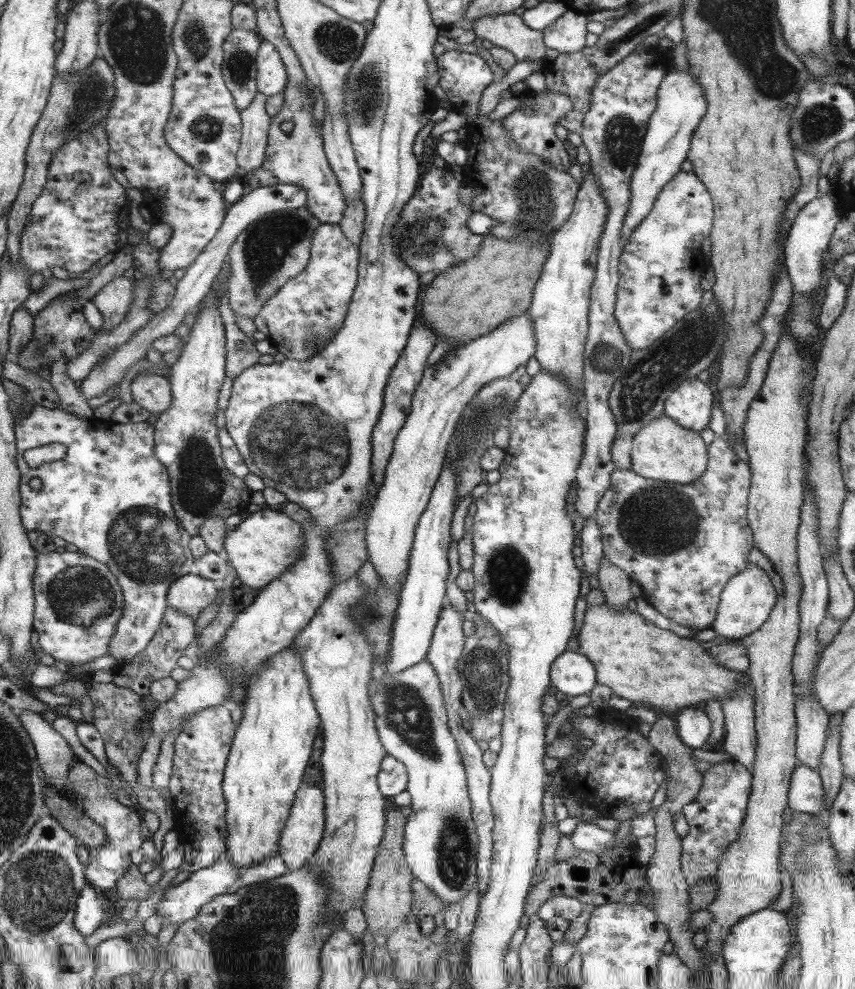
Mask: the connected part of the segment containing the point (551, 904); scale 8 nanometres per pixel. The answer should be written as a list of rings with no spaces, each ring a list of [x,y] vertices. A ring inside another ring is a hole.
[[[551,897],[536,910],[536,915],[543,922],[545,932],[551,942],[557,943],[564,938],[569,923],[585,908],[585,905],[573,897]]]

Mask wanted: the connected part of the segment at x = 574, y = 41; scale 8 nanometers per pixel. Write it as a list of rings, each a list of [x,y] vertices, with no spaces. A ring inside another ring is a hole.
[[[566,10],[543,30],[543,41],[559,54],[579,52],[585,47],[586,15]]]

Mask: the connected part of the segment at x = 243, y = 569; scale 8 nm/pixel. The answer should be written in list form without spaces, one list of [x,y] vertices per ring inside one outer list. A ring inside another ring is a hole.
[[[261,508],[241,520],[225,541],[225,555],[235,570],[236,581],[252,589],[263,589],[283,575],[301,557],[304,532],[292,517],[279,509]]]

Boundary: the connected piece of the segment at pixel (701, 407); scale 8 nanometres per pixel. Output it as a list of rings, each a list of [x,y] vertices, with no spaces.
[[[693,377],[681,382],[666,396],[663,415],[671,417],[682,427],[699,432],[709,422],[711,404],[711,390]]]

